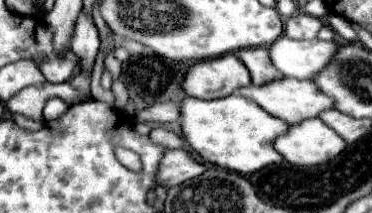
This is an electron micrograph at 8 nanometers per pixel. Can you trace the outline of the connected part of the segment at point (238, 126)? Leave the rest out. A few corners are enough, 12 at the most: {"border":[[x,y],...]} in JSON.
{"border":[[239,94],[181,100],[205,162],[253,174],[281,162],[283,120]]}

